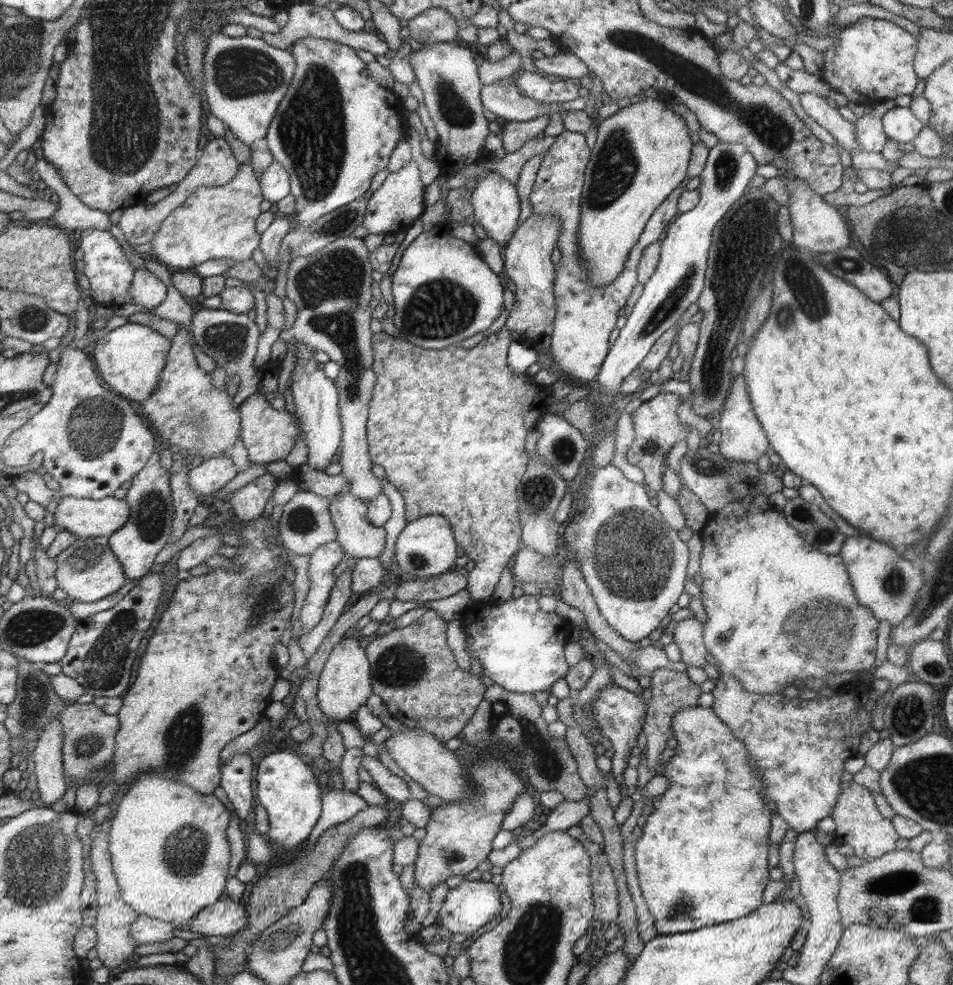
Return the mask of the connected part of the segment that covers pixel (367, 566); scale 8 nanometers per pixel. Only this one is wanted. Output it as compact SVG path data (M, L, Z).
M366 558L356 560L352 574L351 589L356 594L366 595L372 593L386 579L386 571L379 558Z

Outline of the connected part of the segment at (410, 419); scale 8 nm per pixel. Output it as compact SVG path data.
M502 327L472 348L457 344L442 350L420 348L384 331L373 333L376 382L367 418L371 461L384 468L390 484L404 497L407 523L430 515L444 516L450 522L463 555L470 559L466 589L476 602L491 598L504 568L520 550L522 526L516 490L530 460L526 452L527 436L551 406L546 399L548 386L538 384L532 376L517 375L509 368L510 331Z

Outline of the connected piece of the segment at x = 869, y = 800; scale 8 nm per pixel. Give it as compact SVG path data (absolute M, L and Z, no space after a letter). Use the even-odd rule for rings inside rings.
M854 781L842 783L842 794L837 806L831 813L836 824L835 842L852 846L856 856L864 861L876 860L883 854L888 854L896 848L896 842L900 838L897 829L894 828L892 819L881 815L877 808L873 793Z

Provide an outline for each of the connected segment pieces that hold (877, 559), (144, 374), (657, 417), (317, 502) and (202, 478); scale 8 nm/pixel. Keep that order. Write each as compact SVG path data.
M863 535L844 537L838 556L849 569L859 603L874 612L879 622L888 621L892 628L901 624L912 611L917 592L925 583L920 566L906 561L891 545Z
M126 323L109 332L96 344L95 360L100 375L114 391L122 393L127 399L145 402L153 396L163 368L167 365L167 356L172 349L172 340L147 325Z
M662 394L652 399L644 401L636 411L631 414L634 427L634 440L630 443L626 451L626 456L630 464L638 466L644 473L644 483L653 493L664 486L664 469L668 467L666 458L674 442L686 440L690 426L684 426L678 418L678 407L681 401L679 394Z
M300 489L292 500L284 505L278 522L279 540L282 541L283 547L290 554L308 556L312 555L316 549L324 547L324 544L336 542L337 528L334 528L333 516L329 508L329 501L326 498Z
M216 456L206 459L188 475L188 486L200 495L217 492L227 485L234 476L238 476L238 468L230 456Z

